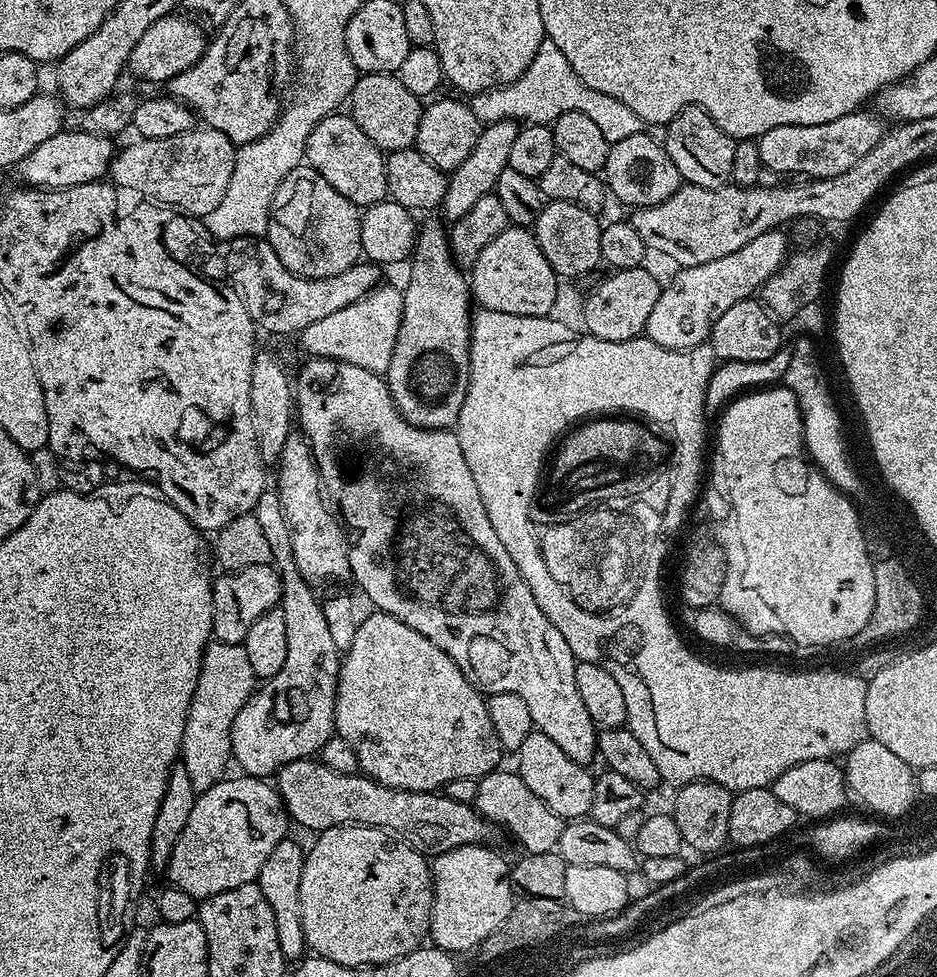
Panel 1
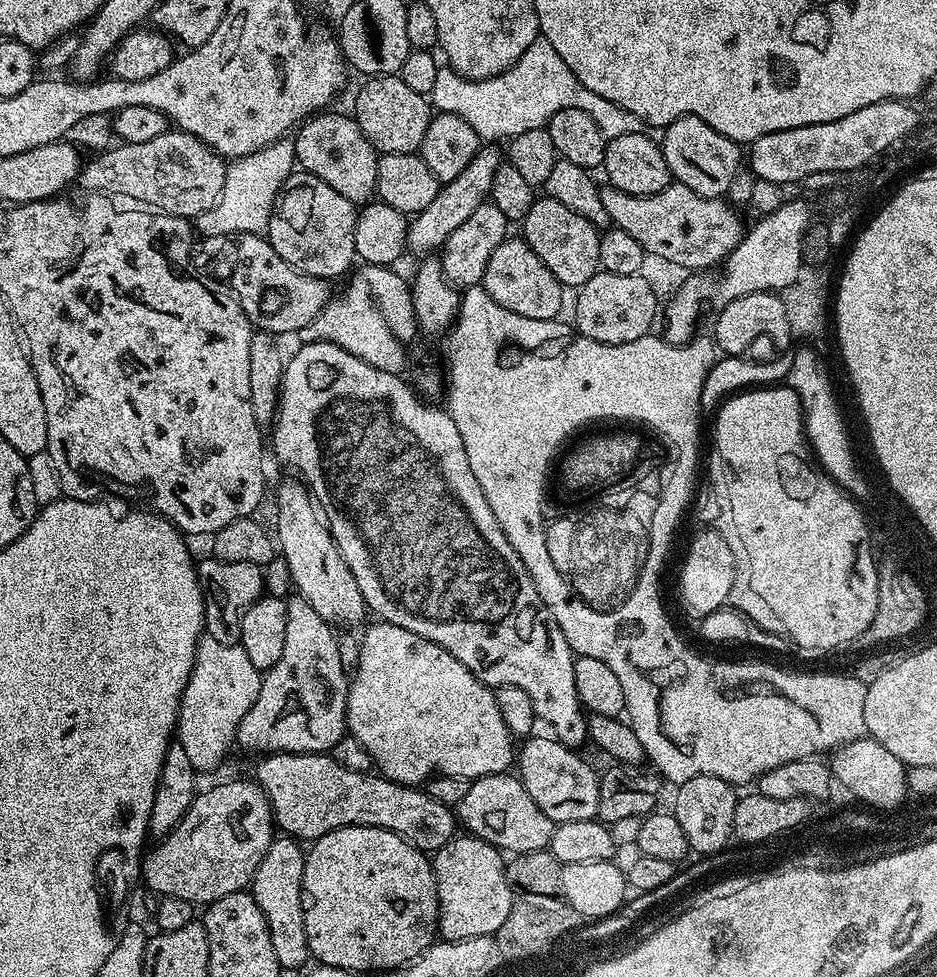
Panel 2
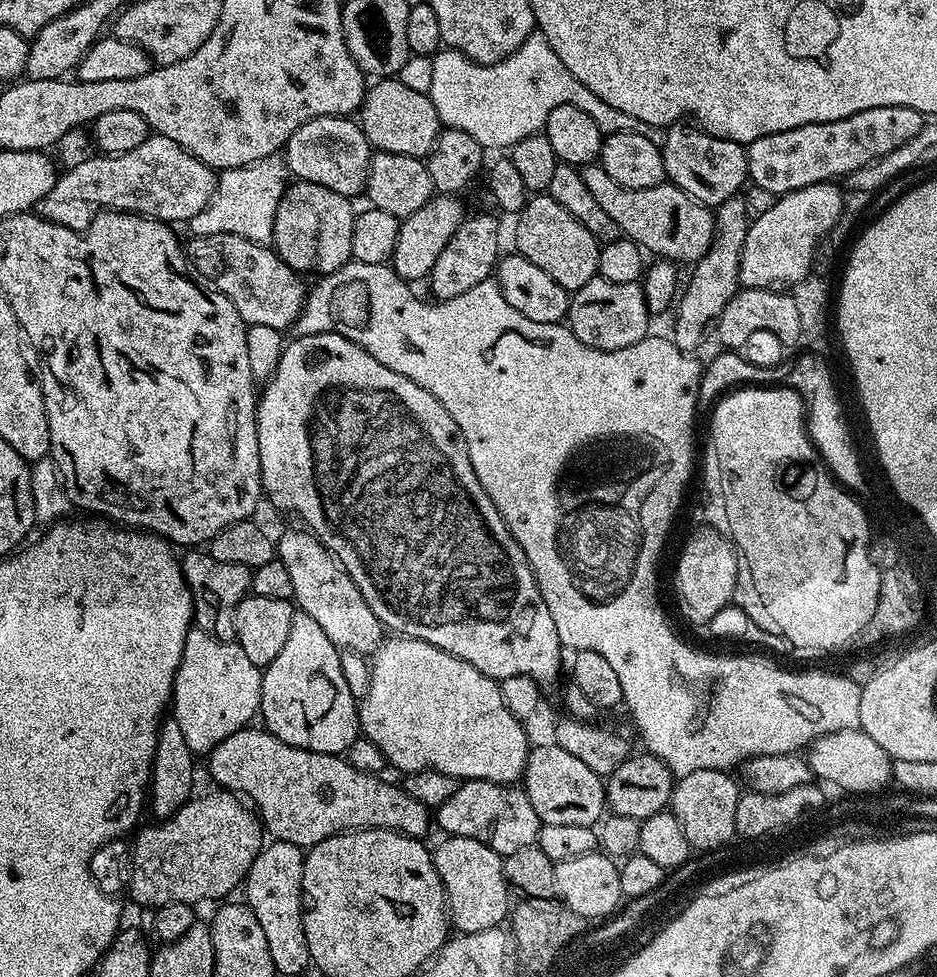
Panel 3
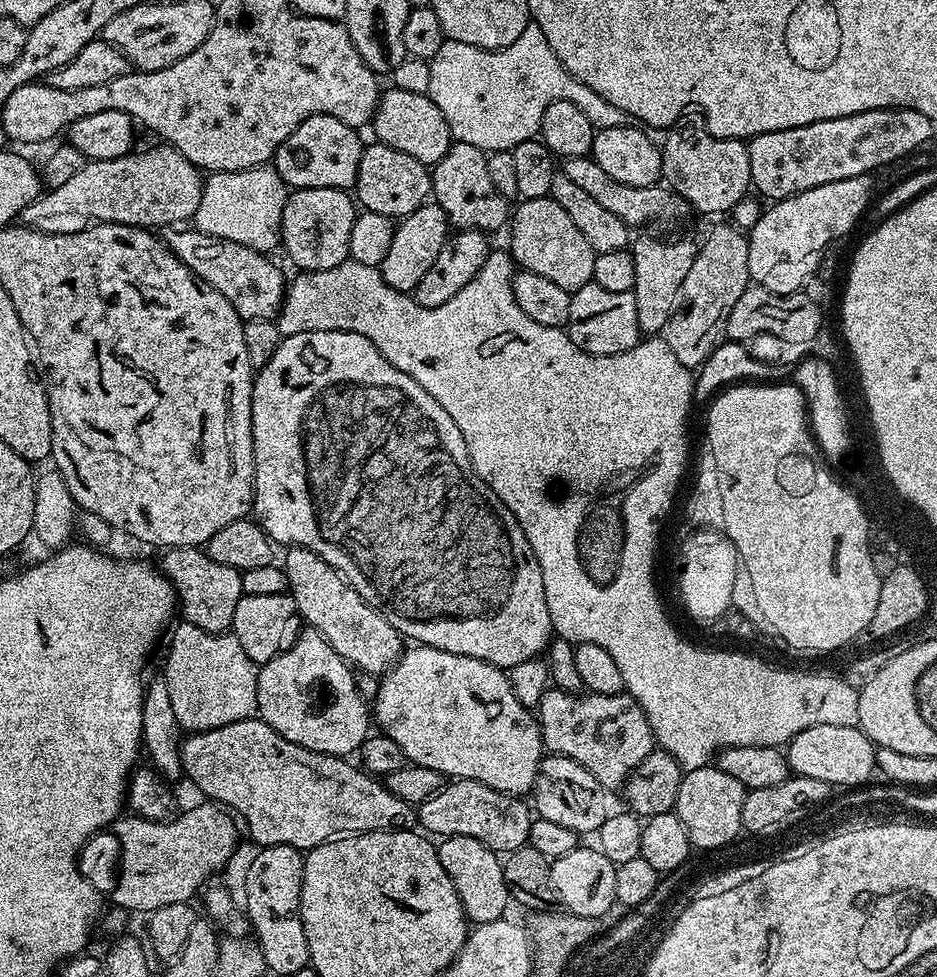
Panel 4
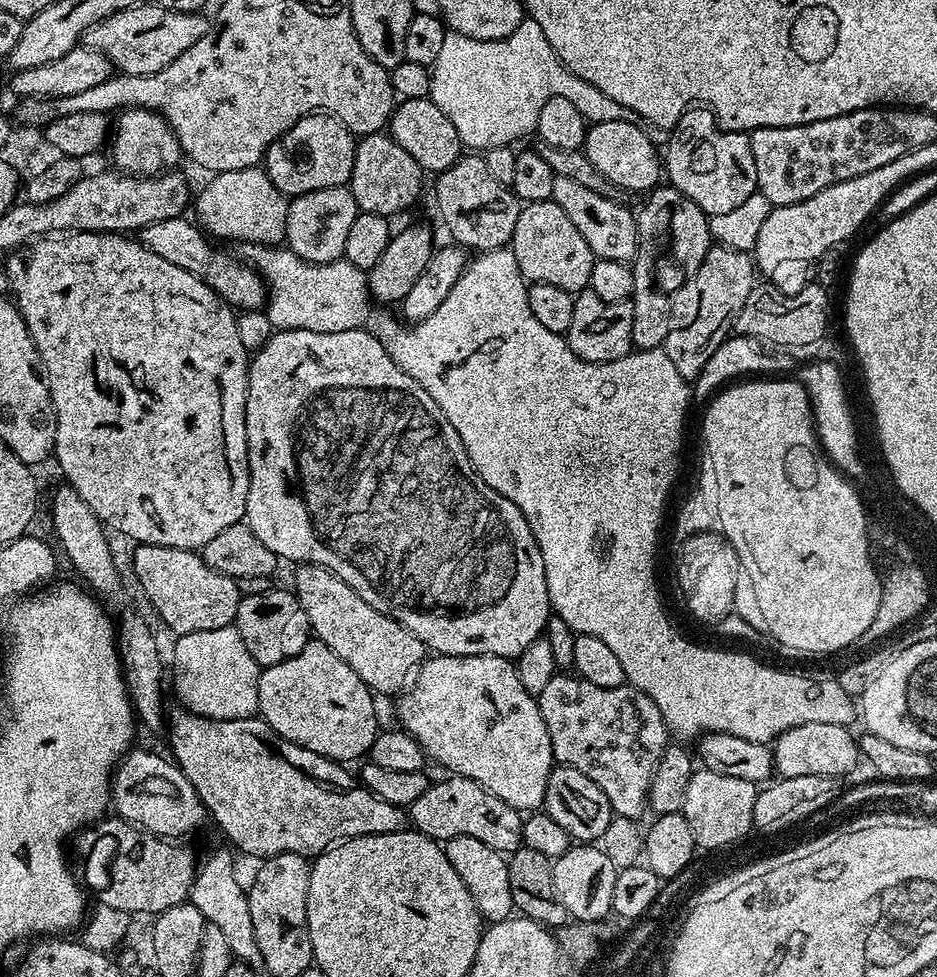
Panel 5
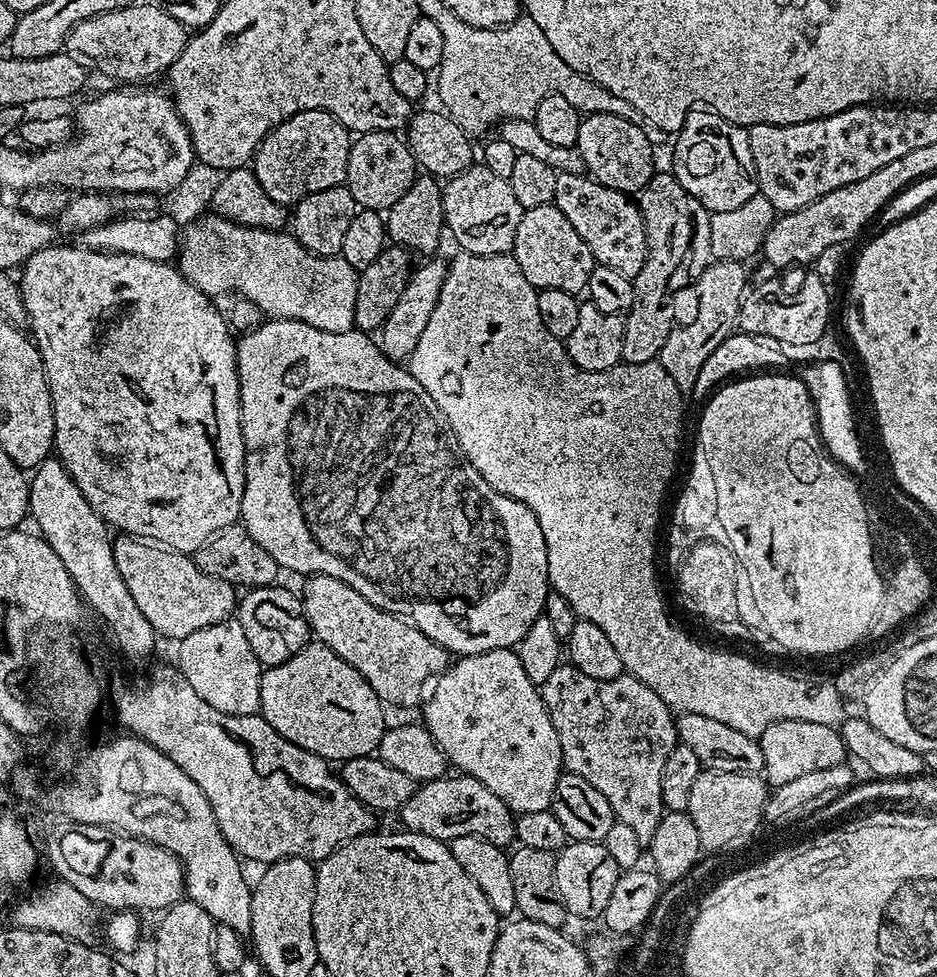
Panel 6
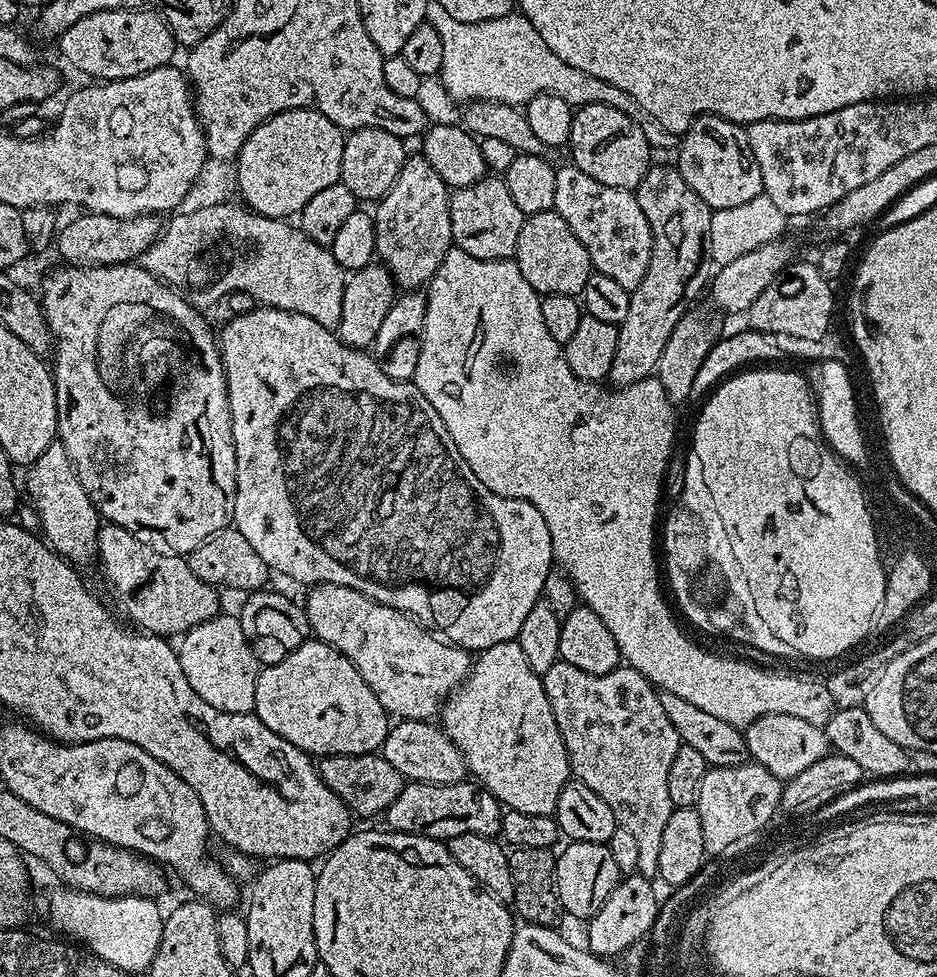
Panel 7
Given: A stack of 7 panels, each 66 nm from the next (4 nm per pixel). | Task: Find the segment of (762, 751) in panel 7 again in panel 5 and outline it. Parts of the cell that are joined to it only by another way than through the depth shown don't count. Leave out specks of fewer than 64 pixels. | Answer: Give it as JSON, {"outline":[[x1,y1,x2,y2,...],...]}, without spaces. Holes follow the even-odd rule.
{"outline":[[810,722,806,726,794,726,786,730,771,745,775,771,783,778,810,774,844,778,847,772,855,770,856,760,861,759,857,737,852,737,848,731,845,725,830,722]]}

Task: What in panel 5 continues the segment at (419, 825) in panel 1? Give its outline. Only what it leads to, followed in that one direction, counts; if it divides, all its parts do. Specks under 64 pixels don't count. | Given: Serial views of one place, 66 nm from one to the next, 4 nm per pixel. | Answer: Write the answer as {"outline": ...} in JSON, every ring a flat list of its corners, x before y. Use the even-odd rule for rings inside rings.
{"outline":[[180,710,180,713,177,714,176,717,171,717,170,720,170,728,172,724,172,753,170,753,171,759,174,761,174,763,177,765,177,767,180,768,182,774,186,776,186,778,189,779,189,781,193,784,194,790,197,792,197,794,200,796,201,802,204,804,204,807,207,808,207,815,211,817,213,820,216,819,216,824,218,827,221,828,222,831,224,831,224,836,226,839,229,840,231,847,233,849,241,848,242,851,245,852,248,856,260,856,259,858,267,858,269,856,277,856,278,854,282,854,283,852,296,852,300,856,306,856,309,858,315,858,320,855,320,853,327,850,327,848,331,848,333,844,342,841,342,840,353,840,355,836,377,836,378,834,390,834,391,832,402,832,405,831,409,827,410,824,410,816,405,809,402,808,395,808,390,802,386,802,382,798,378,798,376,795,371,792,368,787,366,787,365,784,361,784,359,779,355,775,352,776,350,773,347,772,345,765,343,763,331,760,330,758,326,758,322,754,314,754,314,750,306,750,302,746,298,746,294,742,290,742,286,738,282,738,280,735,278,735,277,732,273,730,272,727,269,726,266,721,264,721,263,718,249,718,247,720,211,720,210,718,206,718,205,716,199,716,196,712,190,712,187,710]]}

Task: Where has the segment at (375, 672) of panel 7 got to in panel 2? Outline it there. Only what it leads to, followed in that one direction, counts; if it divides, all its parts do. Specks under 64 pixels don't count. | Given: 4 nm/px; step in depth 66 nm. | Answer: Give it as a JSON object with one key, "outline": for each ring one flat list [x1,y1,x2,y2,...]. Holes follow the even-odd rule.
{"outline":[[299,478,293,480,284,480,276,488,276,532,274,528,274,540,278,545,279,555,284,555,284,564,288,567,288,576,292,579,295,595,306,598,306,602,310,602,310,606,314,606,314,611,322,614,322,618,326,618,326,622,333,626,341,626,340,624,356,624,363,616,366,616,366,605,362,598,362,590,358,590,358,582,354,582,354,574,350,574,350,566,346,566,346,558,342,558,342,554,338,550,338,546,334,542,334,538,330,534,328,525,322,515,321,509,314,503,311,491,307,484]]}

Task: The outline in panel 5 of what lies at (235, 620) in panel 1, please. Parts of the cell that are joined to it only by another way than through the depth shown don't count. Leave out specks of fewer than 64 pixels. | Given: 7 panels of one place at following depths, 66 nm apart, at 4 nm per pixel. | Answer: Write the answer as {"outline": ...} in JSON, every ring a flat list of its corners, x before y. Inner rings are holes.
{"outline":[[142,544,135,550,132,568,136,571,136,580,172,634,185,636,198,630,218,630,235,621,242,595,241,585,226,574,218,574,218,570,206,566,199,551,157,544]]}

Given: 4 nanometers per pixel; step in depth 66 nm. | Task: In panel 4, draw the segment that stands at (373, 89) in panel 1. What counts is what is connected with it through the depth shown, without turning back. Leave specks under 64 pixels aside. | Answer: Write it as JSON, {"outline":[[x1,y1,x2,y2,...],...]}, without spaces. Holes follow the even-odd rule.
{"outline":[[389,87,381,91,376,112,370,121,370,128,376,131,375,139,379,143,394,146,394,150,402,150,402,154,410,154,410,158,418,158,418,162,429,166,437,164,454,143,452,131,450,126,446,126,442,110,434,106,428,95,410,94,410,90]]}

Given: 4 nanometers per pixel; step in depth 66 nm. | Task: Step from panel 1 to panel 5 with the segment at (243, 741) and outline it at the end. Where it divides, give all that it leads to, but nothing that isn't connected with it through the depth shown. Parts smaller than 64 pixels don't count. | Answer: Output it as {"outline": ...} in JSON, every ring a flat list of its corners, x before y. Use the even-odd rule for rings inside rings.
{"outline":[[312,638,294,658,263,669,258,682,259,715,282,738,337,762,367,757,376,741,374,693,334,650]]}

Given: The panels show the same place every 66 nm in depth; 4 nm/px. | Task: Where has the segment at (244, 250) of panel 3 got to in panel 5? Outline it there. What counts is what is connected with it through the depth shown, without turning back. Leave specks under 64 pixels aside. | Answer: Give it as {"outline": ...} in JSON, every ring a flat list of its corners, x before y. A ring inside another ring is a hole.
{"outline":[[184,216,166,218,162,222,154,222,150,226,141,228,138,233,138,239,151,252,158,254,158,258,166,258,166,262,174,262,179,268,185,268,188,272,195,272,205,284,211,286,212,290,220,295,221,300,225,304,231,306,233,309,239,310,240,312,255,312,263,309,266,304,264,277,243,259,237,258,235,260,228,252,212,252,211,246,207,244,209,241,206,239,205,233,195,223,193,224]]}

